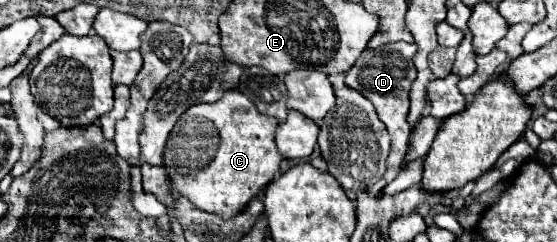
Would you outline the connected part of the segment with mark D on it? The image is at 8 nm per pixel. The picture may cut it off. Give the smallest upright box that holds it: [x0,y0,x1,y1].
[346,42,418,196]

